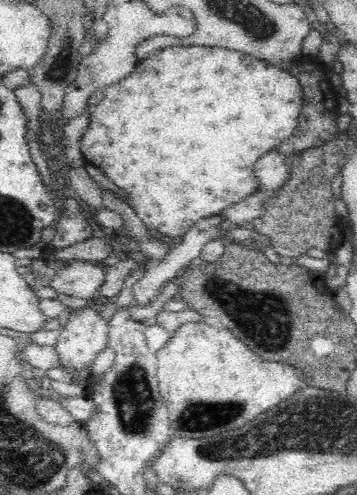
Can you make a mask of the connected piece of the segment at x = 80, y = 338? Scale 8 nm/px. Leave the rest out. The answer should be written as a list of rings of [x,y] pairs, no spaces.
[[[92,307],[68,311],[55,345],[60,356],[60,367],[69,372],[90,369],[108,346],[108,322]]]

